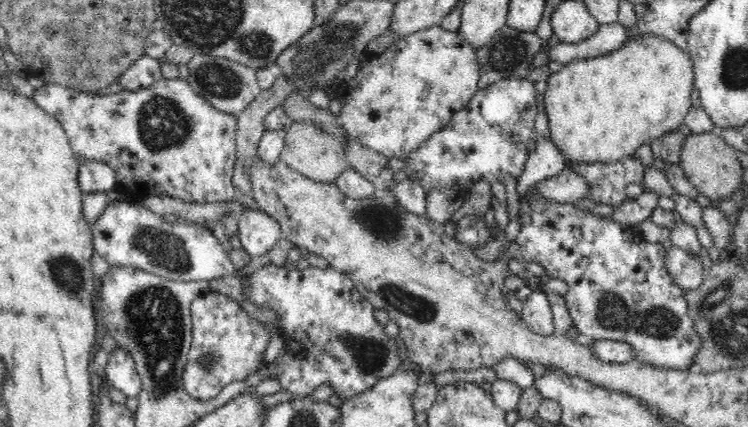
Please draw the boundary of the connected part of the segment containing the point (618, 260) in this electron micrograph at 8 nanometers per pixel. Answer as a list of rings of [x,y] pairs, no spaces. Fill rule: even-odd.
[[[532,197],[527,203],[526,201],[519,202],[519,213],[518,220],[520,223],[520,231],[516,238],[516,244],[525,259],[525,262],[536,262],[544,266],[546,271],[546,278],[559,278],[568,285],[569,290],[565,295],[565,302],[569,309],[574,327],[578,331],[578,334],[586,335],[593,338],[595,341],[600,340],[614,340],[628,343],[634,348],[636,354],[636,361],[642,362],[643,364],[650,364],[657,368],[665,368],[672,370],[684,370],[684,371],[695,371],[694,358],[700,350],[701,340],[698,337],[698,333],[694,331],[694,321],[690,319],[688,313],[688,304],[685,298],[685,291],[682,291],[670,277],[669,270],[665,263],[666,250],[662,246],[662,243],[650,243],[644,239],[641,233],[633,227],[622,225],[610,215],[599,216],[592,213],[590,210],[582,210],[576,208],[574,203],[556,203],[546,199],[546,197]]]

